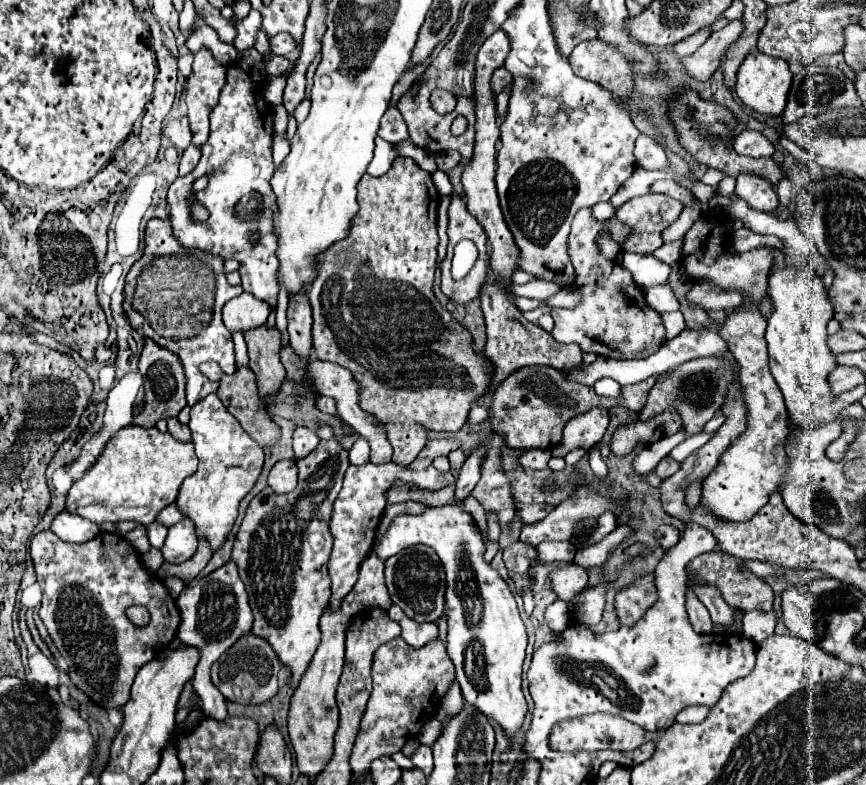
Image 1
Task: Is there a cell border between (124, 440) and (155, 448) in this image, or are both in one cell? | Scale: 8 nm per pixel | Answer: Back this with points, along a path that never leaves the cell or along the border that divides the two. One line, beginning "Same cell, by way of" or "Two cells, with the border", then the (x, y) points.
Same cell, by way of (140, 446)

